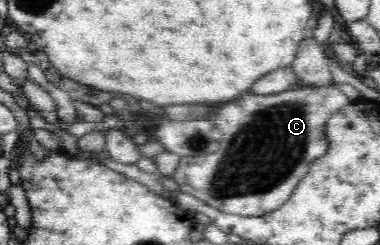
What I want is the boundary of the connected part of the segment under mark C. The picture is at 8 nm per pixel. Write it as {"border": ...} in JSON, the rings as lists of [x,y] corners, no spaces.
{"border":[[[333,78],[329,85],[301,85],[277,94],[245,94],[237,102],[225,104],[217,116],[216,127],[222,132],[220,150],[195,159],[181,157],[179,168],[171,178],[179,185],[178,193],[189,194],[220,212],[240,216],[264,216],[283,206],[307,174],[311,164],[329,150],[326,124],[350,98],[341,89],[341,82]]]}

